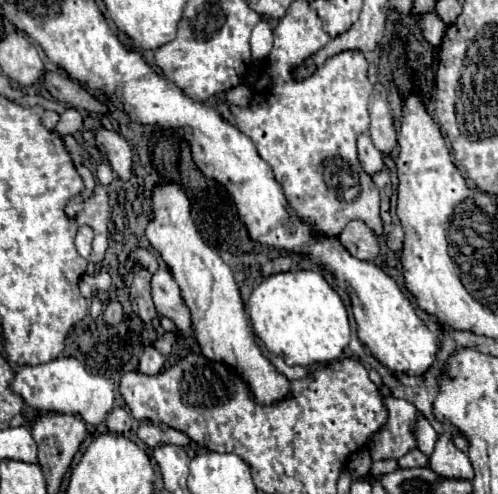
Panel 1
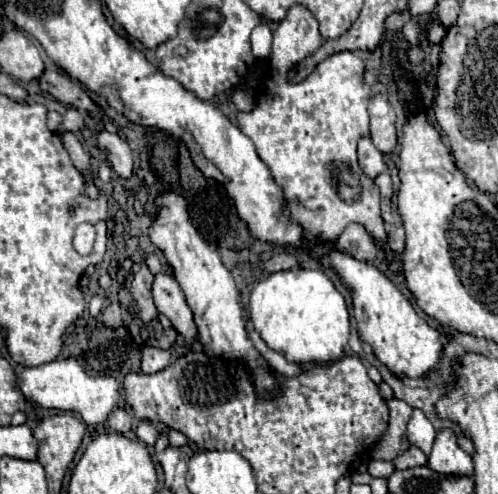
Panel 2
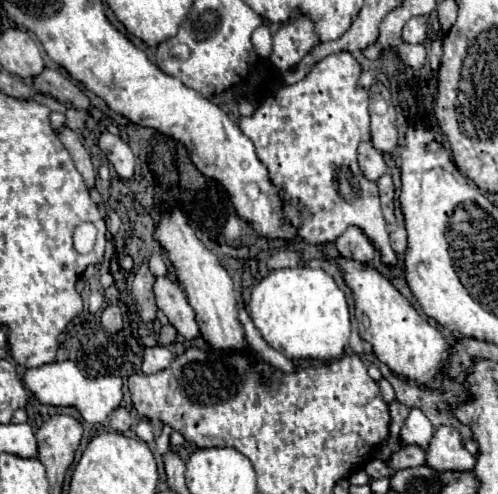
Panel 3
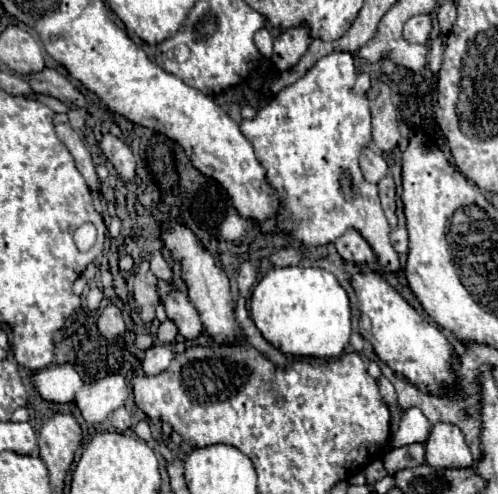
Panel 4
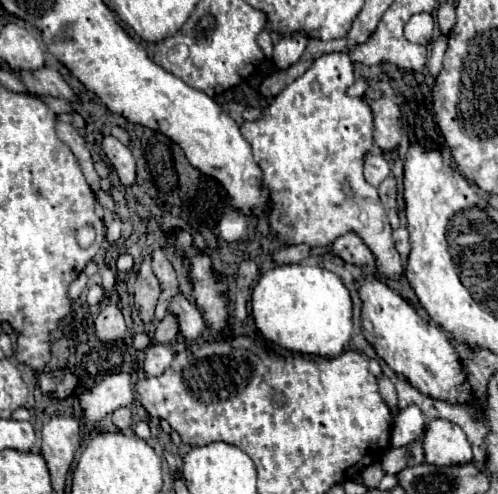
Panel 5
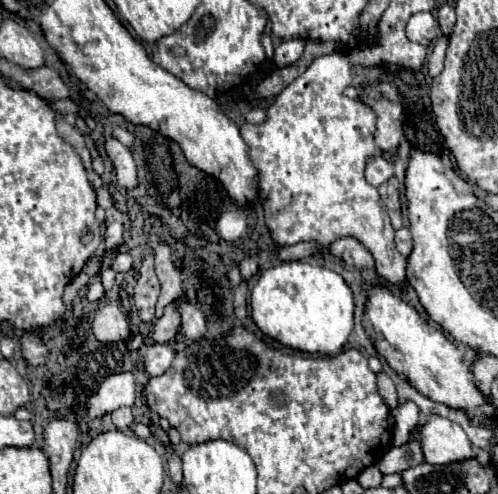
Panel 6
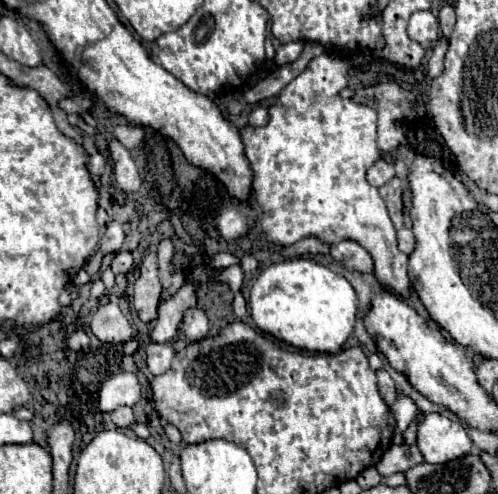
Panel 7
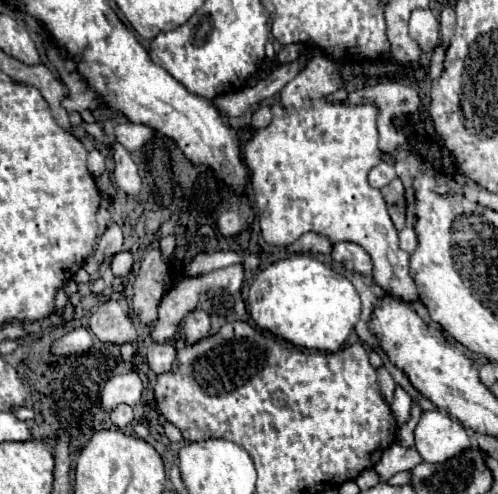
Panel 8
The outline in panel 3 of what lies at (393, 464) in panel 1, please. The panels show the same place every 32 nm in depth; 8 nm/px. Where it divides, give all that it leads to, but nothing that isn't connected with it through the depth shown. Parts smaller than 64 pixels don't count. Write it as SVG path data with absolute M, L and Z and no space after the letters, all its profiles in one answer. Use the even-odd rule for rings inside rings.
M370 460L370 462L366 462L364 470L372 478L390 478L392 476L392 468L388 468L388 462L384 462L384 460Z

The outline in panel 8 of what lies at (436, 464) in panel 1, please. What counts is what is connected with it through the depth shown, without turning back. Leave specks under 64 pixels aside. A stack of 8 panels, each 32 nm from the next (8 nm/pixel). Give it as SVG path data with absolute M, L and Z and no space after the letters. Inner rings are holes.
M442 410L422 412L414 436L420 456L424 462L432 464L450 460L452 456L464 452L464 448L472 446L466 428L448 414L442 414Z

